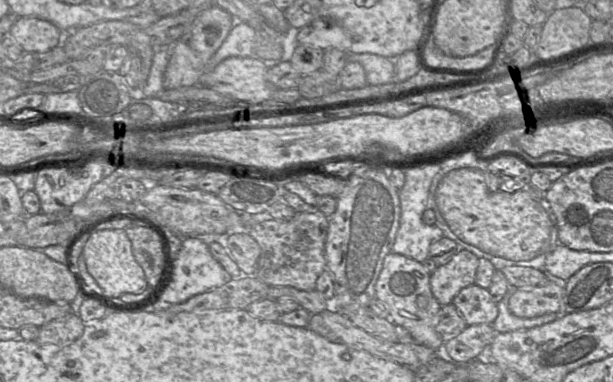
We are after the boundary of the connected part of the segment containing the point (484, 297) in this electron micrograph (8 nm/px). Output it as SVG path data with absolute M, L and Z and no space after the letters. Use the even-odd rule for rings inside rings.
M476 284L463 288L453 299L467 326L491 324L498 316L498 305L493 302L487 289Z

